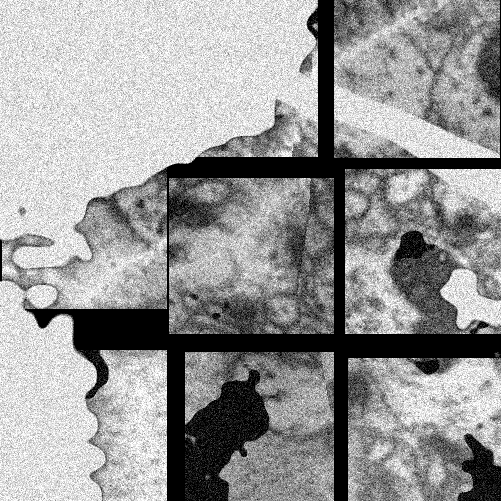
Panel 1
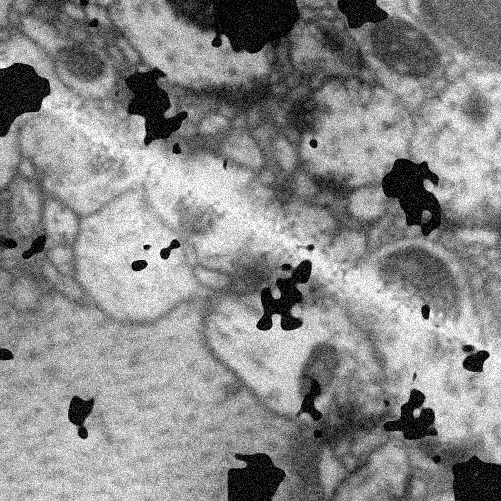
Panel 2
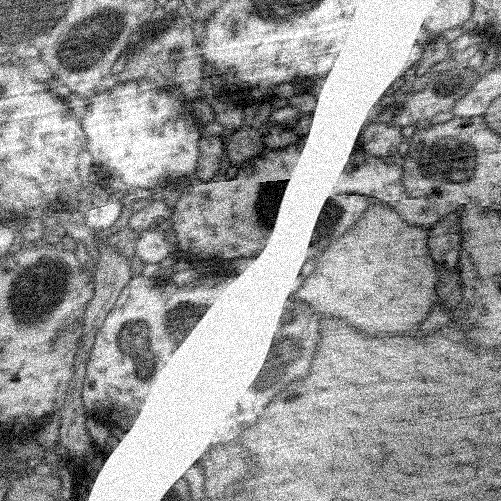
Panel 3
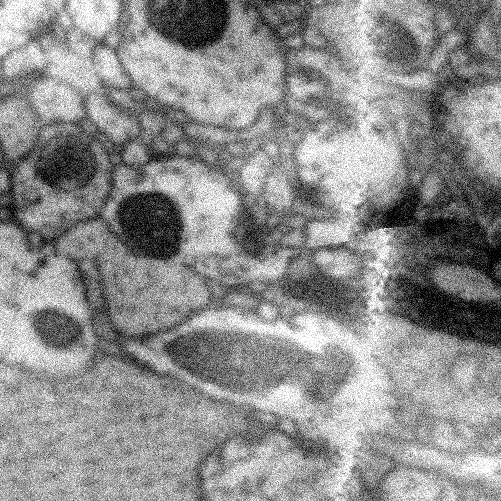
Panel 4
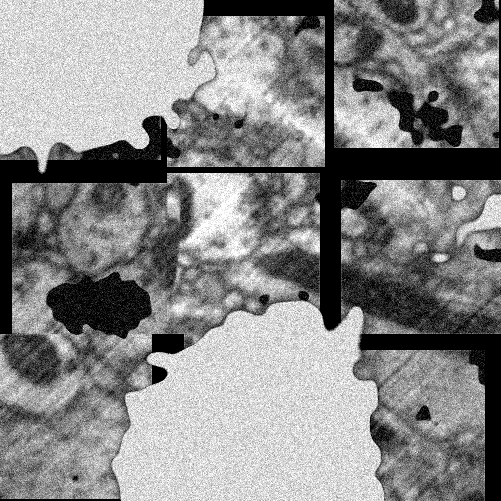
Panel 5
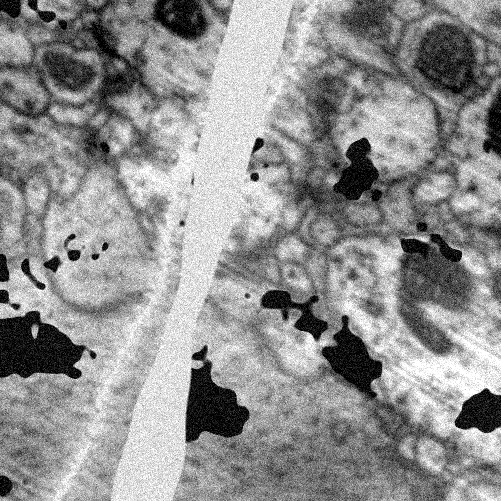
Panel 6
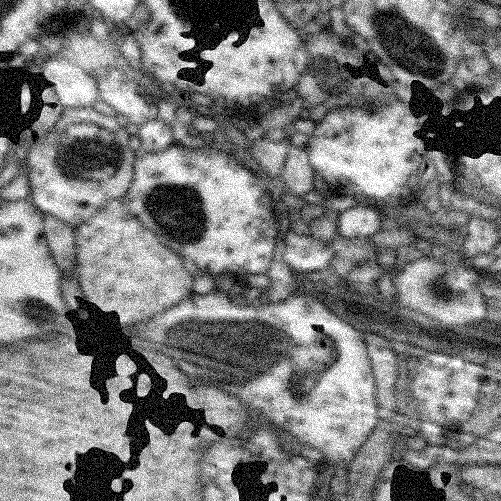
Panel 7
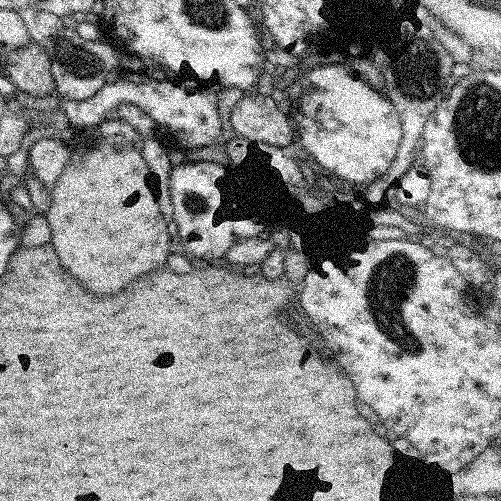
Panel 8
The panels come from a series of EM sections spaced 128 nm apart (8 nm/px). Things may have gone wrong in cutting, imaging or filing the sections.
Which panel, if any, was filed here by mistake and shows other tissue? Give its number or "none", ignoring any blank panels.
none

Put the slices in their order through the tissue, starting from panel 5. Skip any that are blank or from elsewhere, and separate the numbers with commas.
5, 4, 7, 3, 2, 1, 6, 8

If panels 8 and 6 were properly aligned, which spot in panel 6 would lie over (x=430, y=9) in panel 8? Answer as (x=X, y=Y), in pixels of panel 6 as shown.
(x=463, y=7)

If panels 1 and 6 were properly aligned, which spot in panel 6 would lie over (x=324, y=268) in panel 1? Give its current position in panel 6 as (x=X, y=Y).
(x=345, y=261)

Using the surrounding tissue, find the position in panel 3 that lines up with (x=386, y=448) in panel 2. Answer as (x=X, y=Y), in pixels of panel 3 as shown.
(x=81, y=431)

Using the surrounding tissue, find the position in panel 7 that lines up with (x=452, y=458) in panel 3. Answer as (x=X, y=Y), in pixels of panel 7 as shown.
(x=56, y=442)

